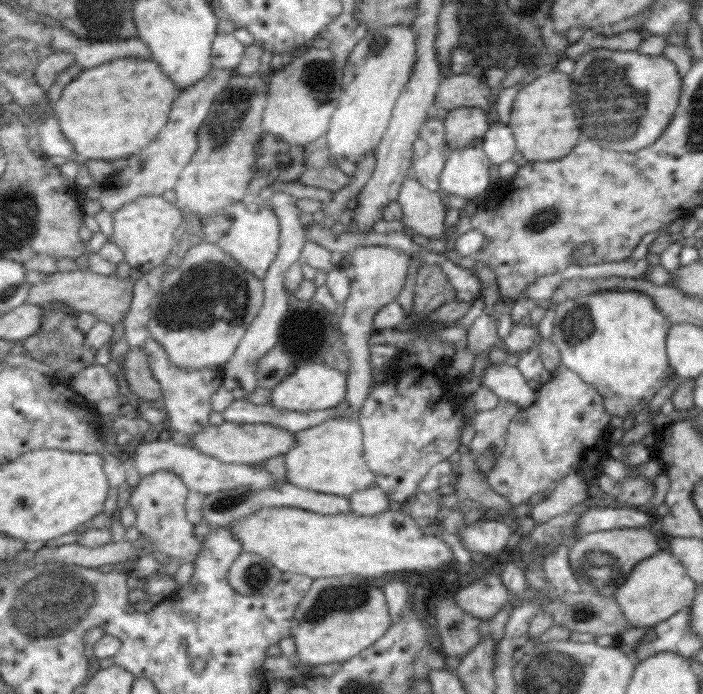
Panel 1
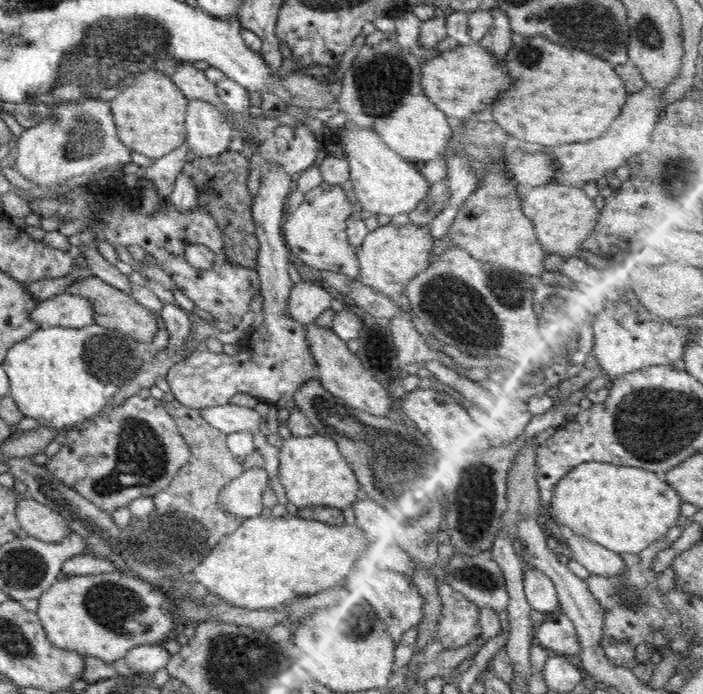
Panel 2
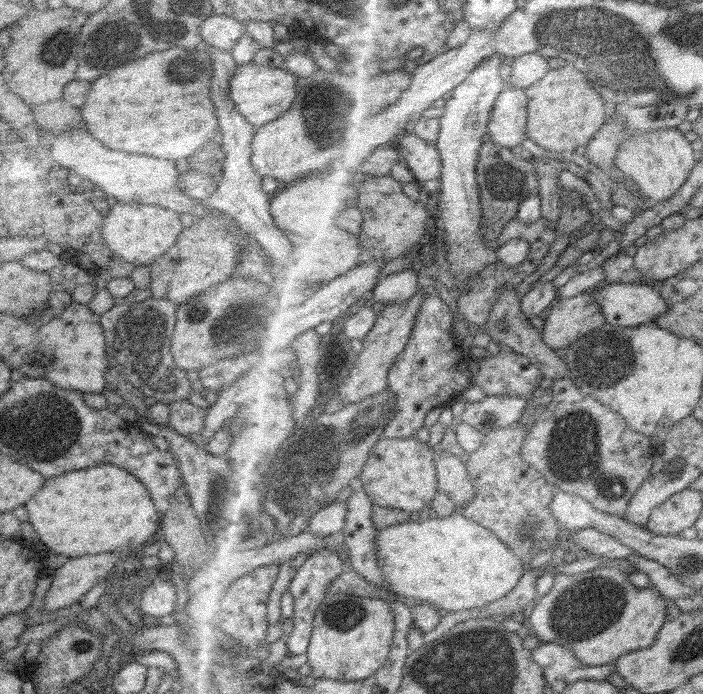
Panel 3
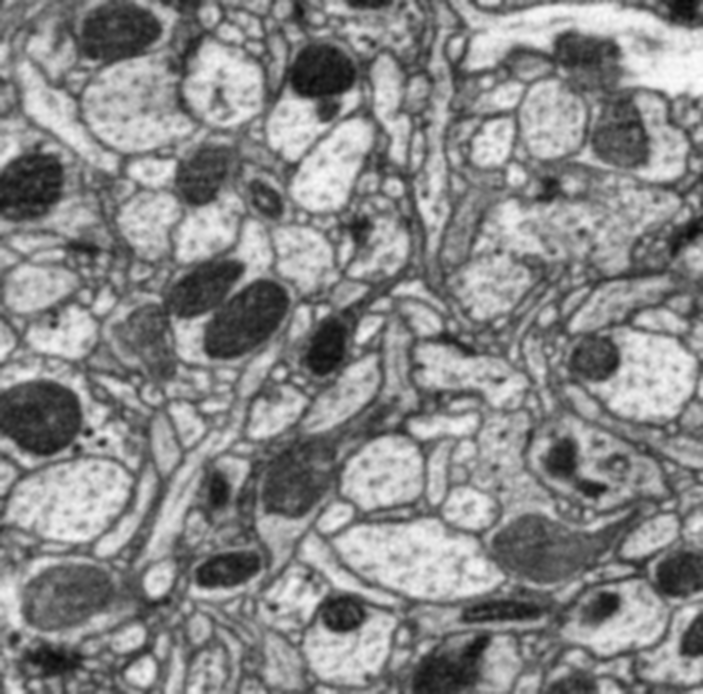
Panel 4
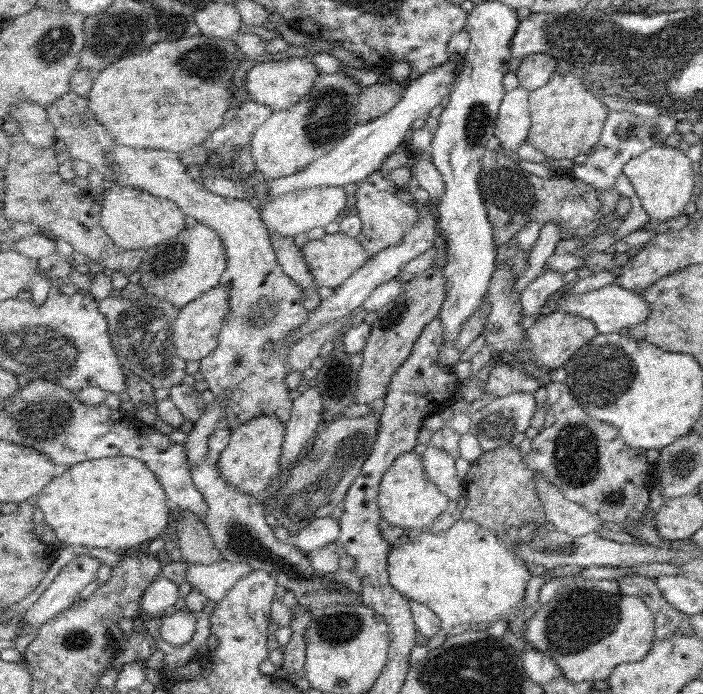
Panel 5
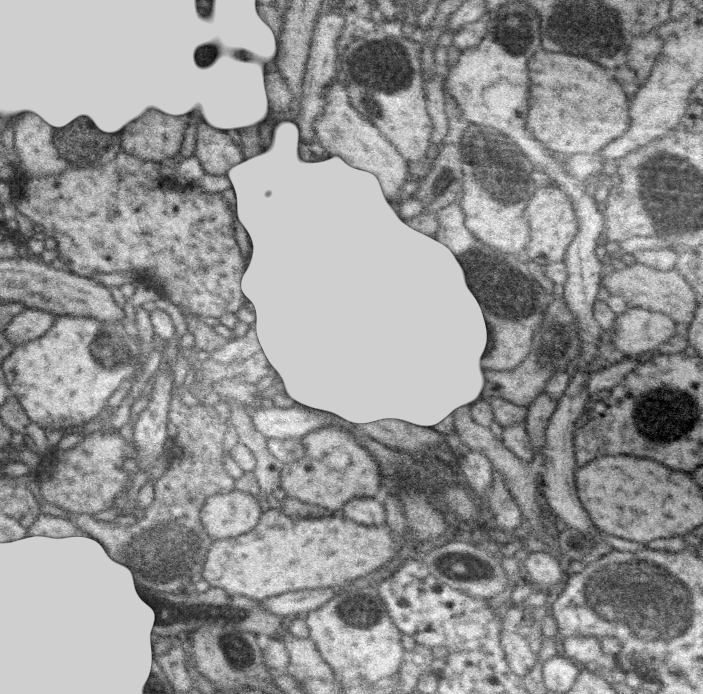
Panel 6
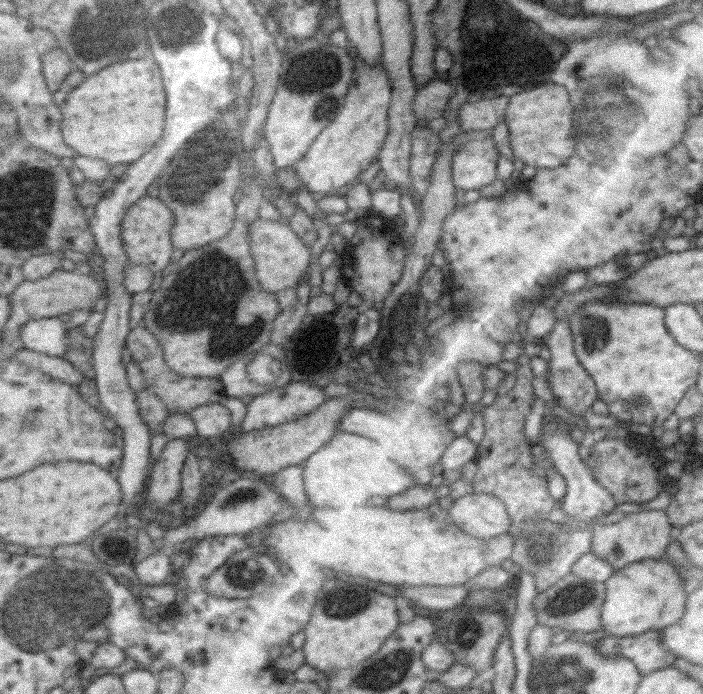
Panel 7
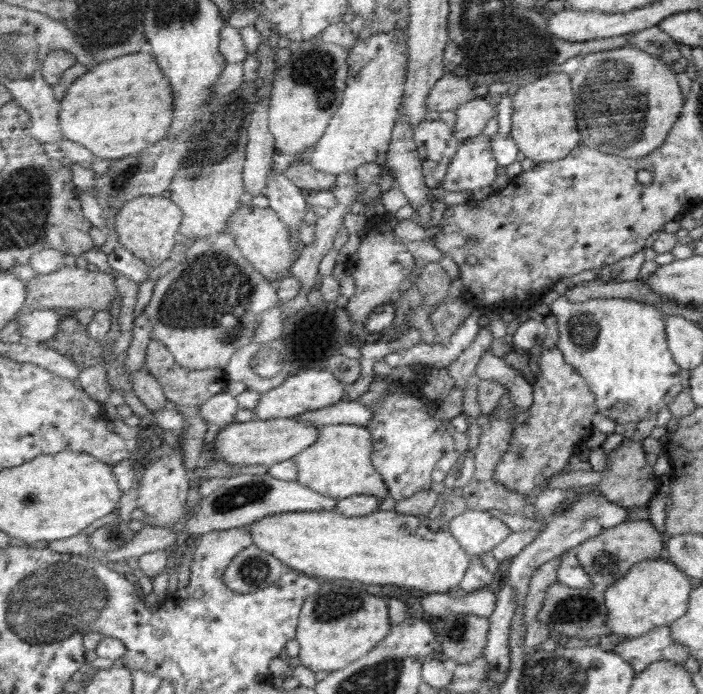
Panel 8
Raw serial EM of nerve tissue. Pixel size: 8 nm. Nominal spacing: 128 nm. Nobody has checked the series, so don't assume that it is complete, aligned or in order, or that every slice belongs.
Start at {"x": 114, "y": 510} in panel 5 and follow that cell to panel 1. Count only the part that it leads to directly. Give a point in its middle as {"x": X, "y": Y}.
{"x": 47, "y": 494}

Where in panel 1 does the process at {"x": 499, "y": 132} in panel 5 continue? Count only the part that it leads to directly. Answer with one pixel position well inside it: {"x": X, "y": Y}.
{"x": 467, "y": 174}

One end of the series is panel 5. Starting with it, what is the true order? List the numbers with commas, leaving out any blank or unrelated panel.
5, 3, 2, 4, 6, 7, 8, 1

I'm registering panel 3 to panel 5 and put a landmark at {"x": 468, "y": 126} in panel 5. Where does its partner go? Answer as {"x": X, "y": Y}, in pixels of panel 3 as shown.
{"x": 470, "y": 117}

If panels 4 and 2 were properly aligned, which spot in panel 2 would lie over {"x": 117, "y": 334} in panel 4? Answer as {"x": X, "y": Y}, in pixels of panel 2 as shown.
{"x": 579, "y": 338}

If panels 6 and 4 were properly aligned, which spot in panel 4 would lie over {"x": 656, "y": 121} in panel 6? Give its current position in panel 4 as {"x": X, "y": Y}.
{"x": 46, "y": 121}

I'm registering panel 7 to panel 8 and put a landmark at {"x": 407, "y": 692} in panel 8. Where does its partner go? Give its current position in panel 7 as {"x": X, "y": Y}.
{"x": 412, "y": 685}

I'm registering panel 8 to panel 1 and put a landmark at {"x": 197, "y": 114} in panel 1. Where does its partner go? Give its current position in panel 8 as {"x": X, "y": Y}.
{"x": 197, "y": 114}

